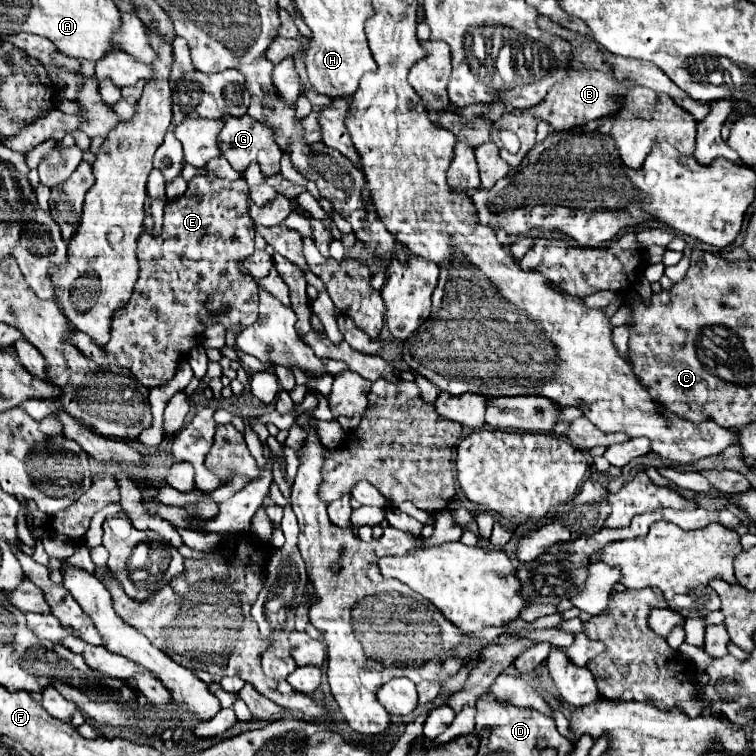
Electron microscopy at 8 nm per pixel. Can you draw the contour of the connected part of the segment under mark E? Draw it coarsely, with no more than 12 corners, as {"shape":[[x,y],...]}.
{"shape":[[192,179],[140,235],[108,345],[142,385],[174,377],[208,325],[250,327],[258,286],[244,179]]}

